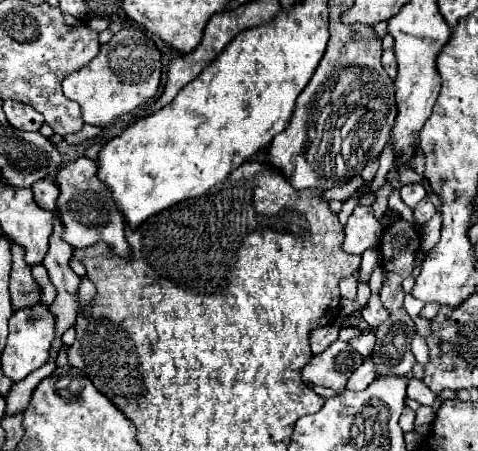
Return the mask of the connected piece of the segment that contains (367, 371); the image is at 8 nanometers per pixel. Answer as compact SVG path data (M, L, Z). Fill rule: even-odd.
M368 356L368 358L364 360L364 364L354 372L354 376L350 376L346 388L350 388L350 390L364 390L374 378L376 378L376 364L374 364L374 360Z

